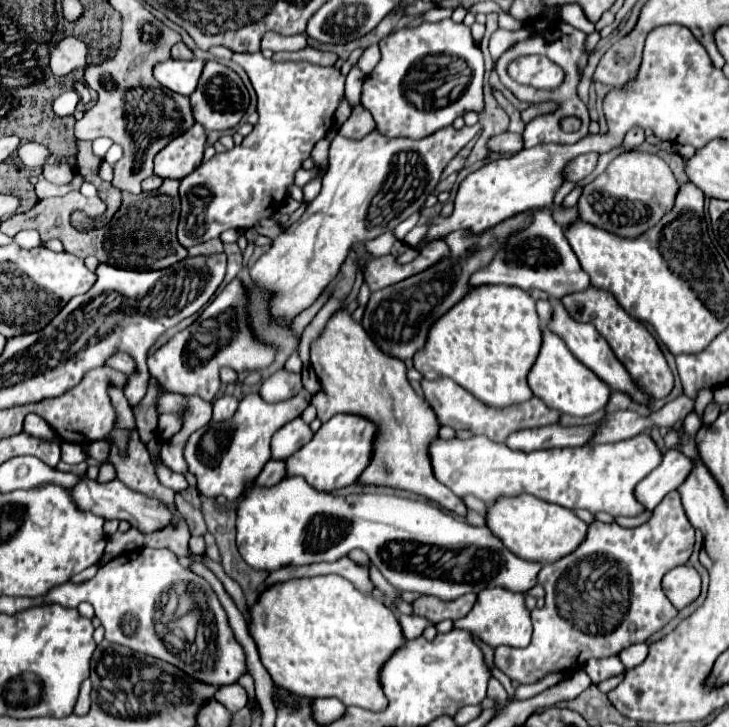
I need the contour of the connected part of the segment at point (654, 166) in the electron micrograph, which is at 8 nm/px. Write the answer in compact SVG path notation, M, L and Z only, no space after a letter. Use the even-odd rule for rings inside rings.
M633 150L617 156L601 176L587 184L577 206L581 220L619 238L639 238L673 210L677 192L679 182L665 160L661 160L657 154Z

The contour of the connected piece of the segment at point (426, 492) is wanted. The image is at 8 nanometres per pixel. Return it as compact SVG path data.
M345 310L335 312L323 334L311 344L311 368L315 370L321 388L313 394L311 404L317 408L317 418L327 422L335 414L363 416L377 426L373 454L369 466L357 478L357 484L389 486L407 490L443 506L449 512L467 516L467 506L449 488L441 486L429 464L429 448L439 438L439 420L425 398L417 396L407 380L407 368L401 360L381 354L361 324L353 322Z

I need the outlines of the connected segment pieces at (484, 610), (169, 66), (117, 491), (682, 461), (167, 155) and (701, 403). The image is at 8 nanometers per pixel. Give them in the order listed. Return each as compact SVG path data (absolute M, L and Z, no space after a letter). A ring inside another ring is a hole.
M501 586L493 588L493 590L483 590L477 596L477 602L475 602L473 610L465 618L459 618L455 622L455 626L473 632L475 636L479 636L491 648L499 646L499 644L523 648L531 640L531 620L529 620L529 610L525 608L523 600L525 600L523 594L509 592L509 590L501 588Z
M167 60L155 66L153 74L155 78L169 90L183 94L183 96L191 96L193 90L199 84L201 72L203 72L205 60Z
M79 474L79 482L73 488L69 488L69 494L81 512L93 512L97 516L103 516L105 520L111 520L111 518L127 520L131 522L131 526L139 528L141 532L153 532L171 522L171 514L161 502L145 498L139 492L133 492L119 480L111 480L103 484L103 482L91 480L87 474Z
M665 452L661 466L657 466L657 470L653 470L653 474L649 474L641 486L637 486L637 496L641 502L645 502L645 510L653 510L665 494L677 490L681 482L685 482L685 478L691 474L693 466L695 462L681 452Z
M195 124L189 132L177 136L155 158L155 174L161 178L181 180L201 166L205 150L205 132Z
M703 389L698 392L695 398L695 411L698 414L701 421L703 421L703 413L705 407L713 399L713 390L712 389Z

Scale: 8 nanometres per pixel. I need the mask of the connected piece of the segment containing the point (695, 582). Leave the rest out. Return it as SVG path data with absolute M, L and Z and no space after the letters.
M689 564L671 570L663 578L663 592L671 600L671 604L681 610L689 606L701 594L701 576Z

